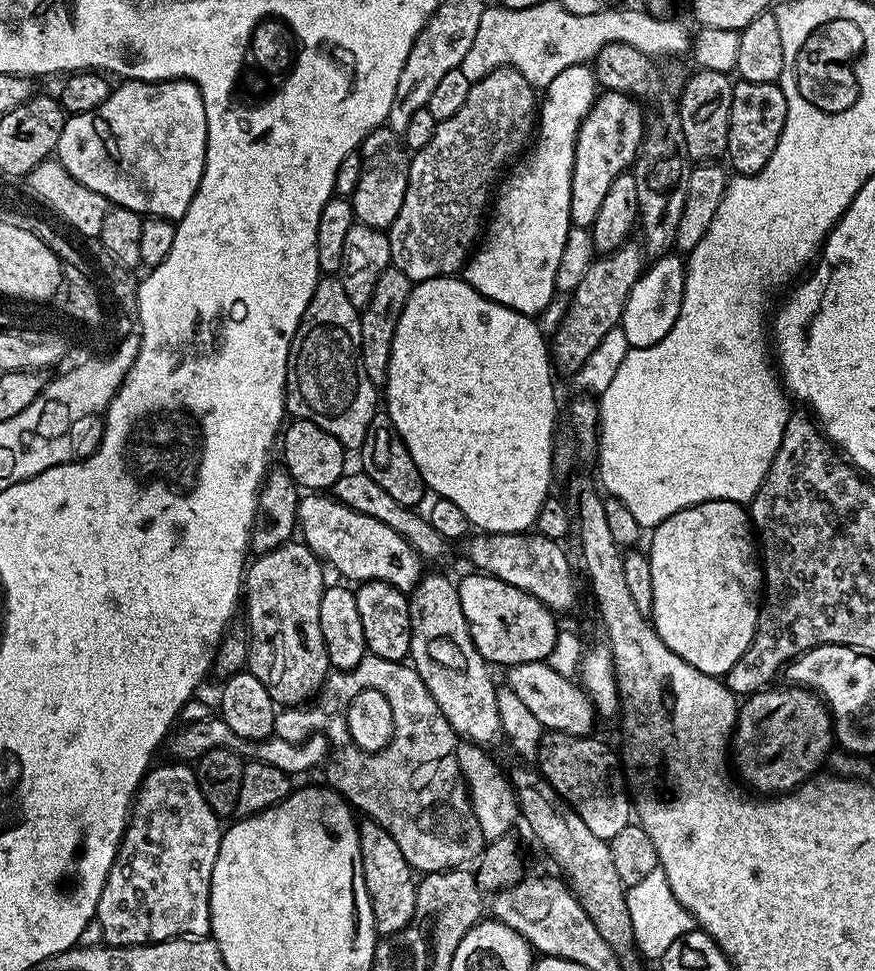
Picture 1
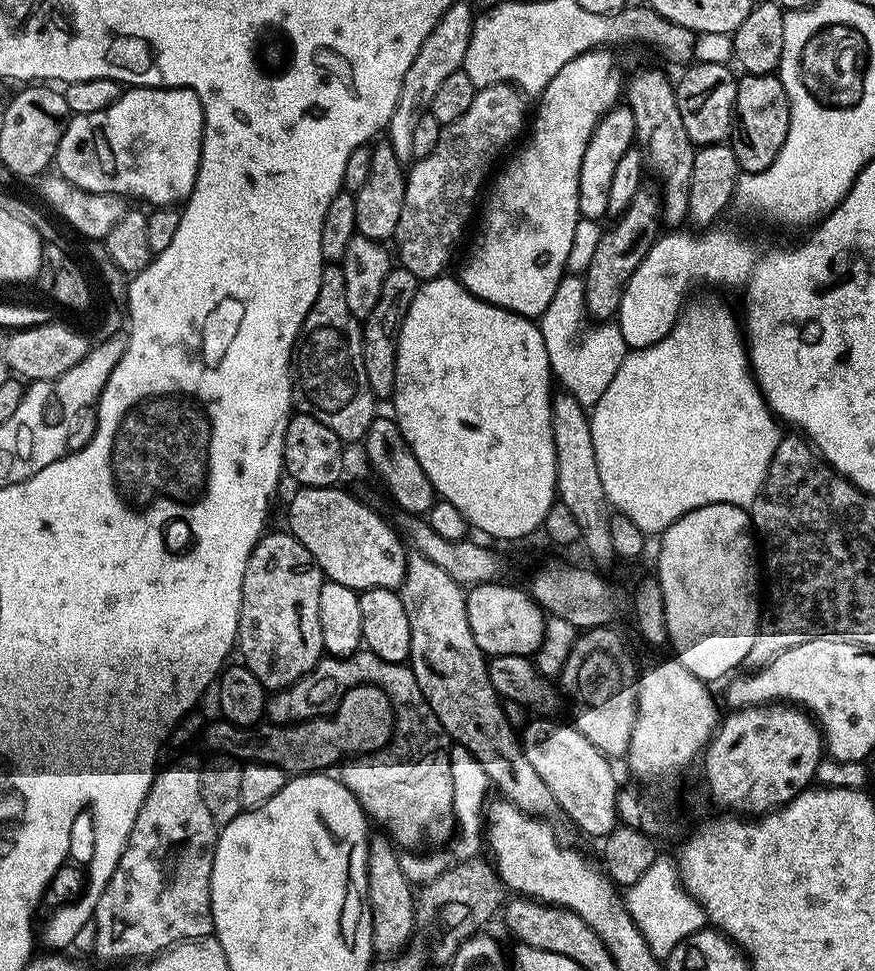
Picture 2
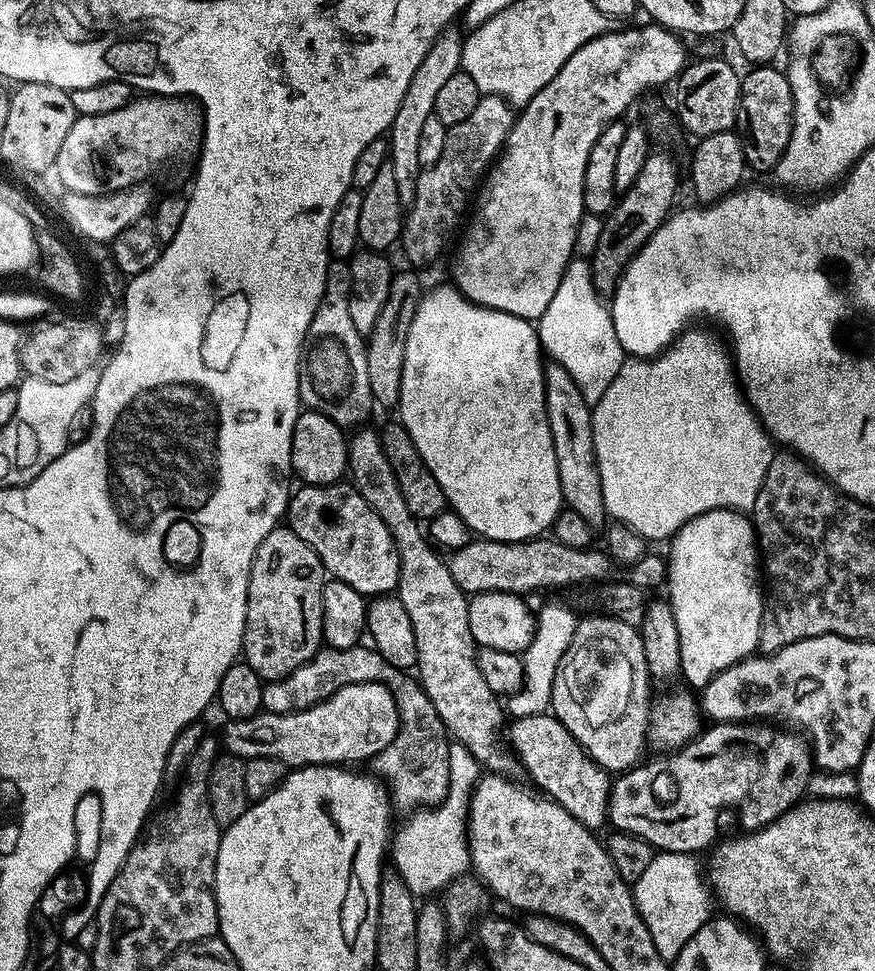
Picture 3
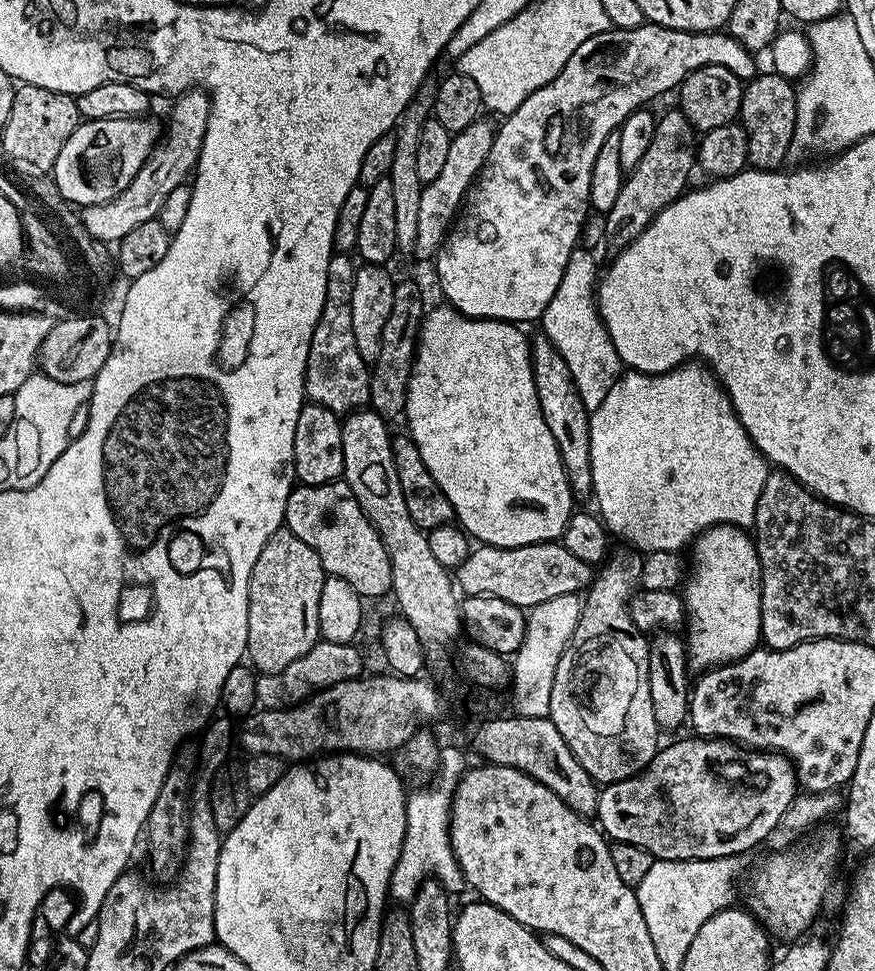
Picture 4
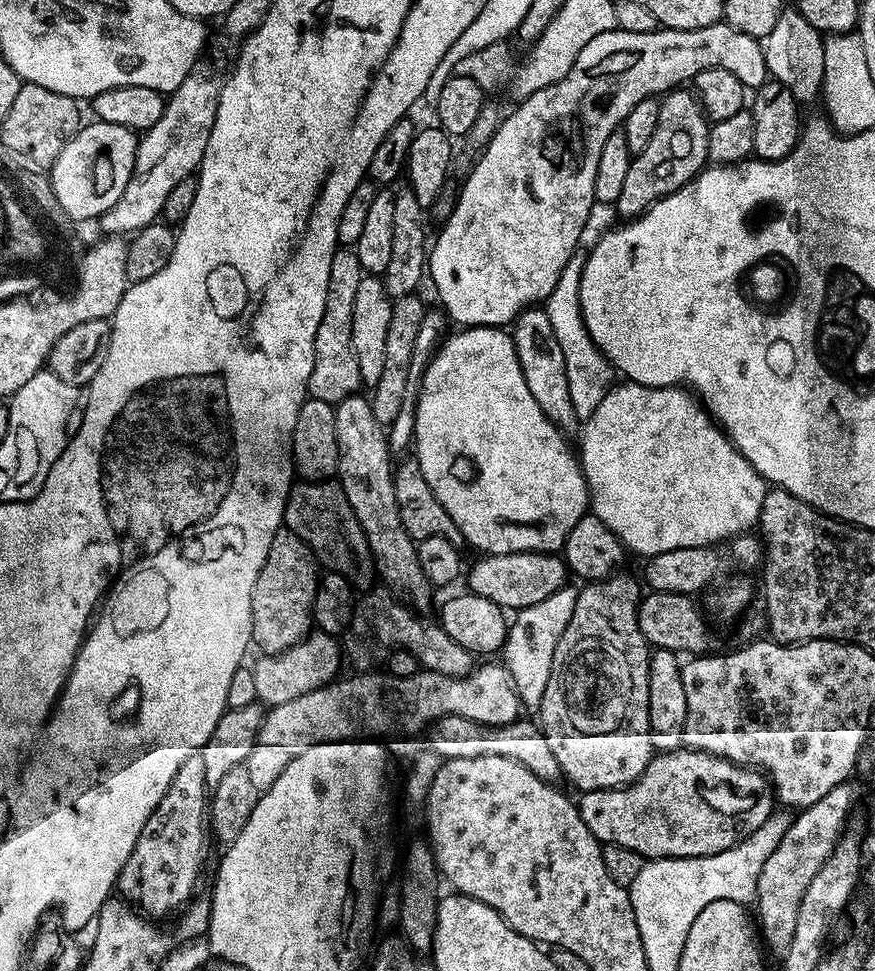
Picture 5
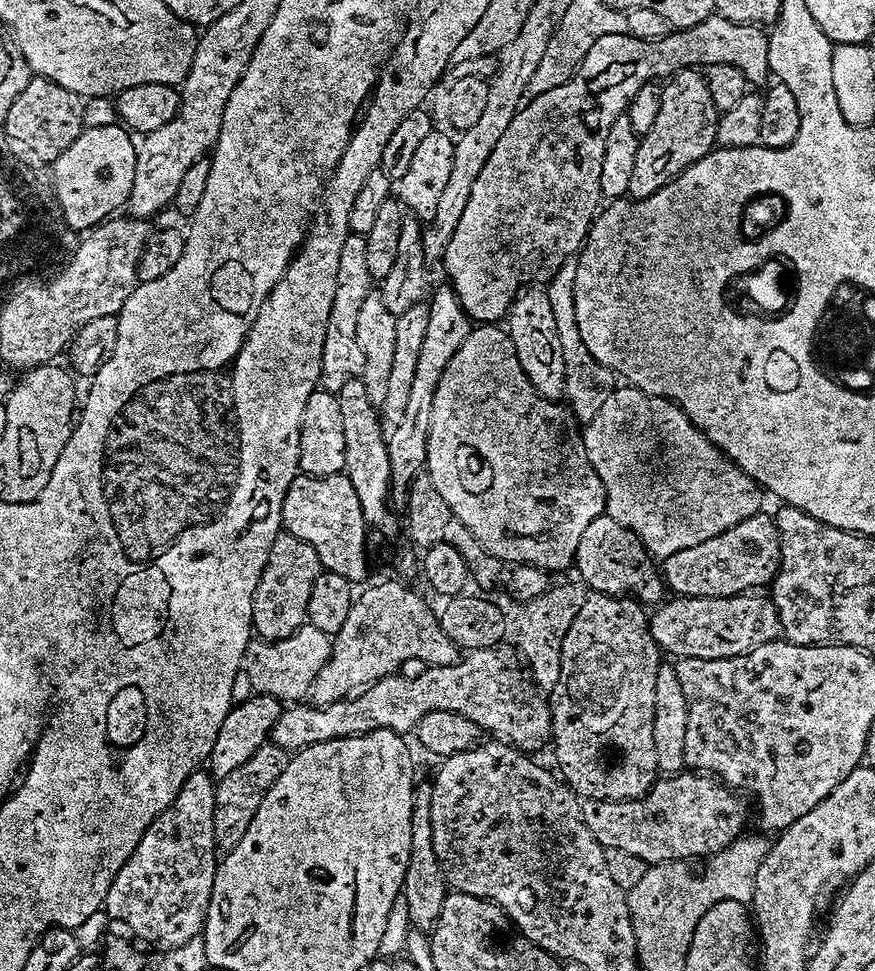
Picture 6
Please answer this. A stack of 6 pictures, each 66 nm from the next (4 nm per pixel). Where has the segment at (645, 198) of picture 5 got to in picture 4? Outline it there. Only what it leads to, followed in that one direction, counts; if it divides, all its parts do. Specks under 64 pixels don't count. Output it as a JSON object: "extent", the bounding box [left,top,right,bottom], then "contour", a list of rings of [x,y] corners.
{"extent":[606,110,698,250],"contour":[[[673,110],[657,119],[654,142],[650,142],[642,162],[638,162],[633,172],[625,175],[622,190],[618,190],[618,198],[606,214],[606,240],[608,244],[613,244],[613,249],[619,250],[633,244],[661,210],[684,195],[689,187],[688,179],[691,178],[692,171],[695,173],[698,168],[697,147],[698,133],[683,112]]]}

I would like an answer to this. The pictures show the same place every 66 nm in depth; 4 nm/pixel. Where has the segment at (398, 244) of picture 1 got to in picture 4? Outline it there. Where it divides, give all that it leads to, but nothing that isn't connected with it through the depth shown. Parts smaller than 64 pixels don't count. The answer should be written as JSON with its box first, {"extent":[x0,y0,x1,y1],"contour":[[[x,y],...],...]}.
{"extent":[415,118,496,257],"contour":[[[487,118],[475,120],[466,130],[455,133],[450,142],[450,151],[442,166],[442,174],[438,178],[427,181],[422,190],[422,203],[418,210],[418,238],[416,239],[415,255],[435,257],[440,251],[441,244],[461,211],[468,195],[468,189],[479,177],[482,166],[490,154],[490,146],[494,146],[496,128]]]}

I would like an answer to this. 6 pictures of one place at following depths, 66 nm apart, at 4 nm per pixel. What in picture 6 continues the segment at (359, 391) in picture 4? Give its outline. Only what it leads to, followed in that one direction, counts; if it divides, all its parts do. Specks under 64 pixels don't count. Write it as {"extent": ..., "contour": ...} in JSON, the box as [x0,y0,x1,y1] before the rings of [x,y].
{"extent":[319,234,370,394],"contour":[[[349,234],[344,237],[338,254],[336,285],[330,302],[328,321],[324,324],[319,383],[323,391],[335,394],[343,384],[359,377],[364,363],[362,350],[358,350],[358,342],[354,338],[354,322],[358,322],[358,306],[362,306],[369,291],[370,277],[366,270],[366,244],[363,235]]]}

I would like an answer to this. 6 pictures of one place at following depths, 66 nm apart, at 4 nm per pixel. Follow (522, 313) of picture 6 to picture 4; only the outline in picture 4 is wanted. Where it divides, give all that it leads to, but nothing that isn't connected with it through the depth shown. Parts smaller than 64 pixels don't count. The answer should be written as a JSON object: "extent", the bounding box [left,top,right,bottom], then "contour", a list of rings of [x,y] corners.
{"extent":[532,334,592,498],"contour":[[[540,334],[532,345],[532,373],[538,394],[538,402],[542,406],[542,418],[546,418],[546,426],[550,426],[550,434],[554,434],[554,442],[558,442],[558,450],[562,454],[564,469],[572,486],[573,497],[586,498],[592,496],[592,467],[590,466],[590,413],[578,394],[578,386],[574,386],[574,378],[570,374],[570,366],[566,366],[566,358],[558,354],[558,350],[548,337]]]}

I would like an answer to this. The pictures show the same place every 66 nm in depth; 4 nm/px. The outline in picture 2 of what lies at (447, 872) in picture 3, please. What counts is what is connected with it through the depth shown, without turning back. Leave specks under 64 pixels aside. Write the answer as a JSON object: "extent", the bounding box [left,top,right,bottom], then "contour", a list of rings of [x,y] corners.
{"extent":[400,745,490,886],"contour":[[[453,745],[450,749],[450,760],[452,766],[452,776],[454,778],[454,802],[452,803],[452,812],[455,823],[459,823],[460,830],[460,838],[456,839],[454,842],[454,846],[452,848],[452,854],[454,858],[446,852],[438,852],[436,854],[418,854],[419,852],[406,852],[403,853],[400,857],[400,865],[402,866],[403,873],[406,874],[409,881],[413,884],[422,886],[432,879],[436,879],[439,875],[443,874],[444,871],[449,869],[454,860],[461,862],[465,860],[472,860],[481,855],[481,848],[484,848],[484,823],[486,820],[486,805],[488,802],[488,797],[486,798],[486,794],[490,792],[490,781],[488,775],[485,770],[482,769],[482,764],[478,762],[476,758],[465,747],[460,745]]]}

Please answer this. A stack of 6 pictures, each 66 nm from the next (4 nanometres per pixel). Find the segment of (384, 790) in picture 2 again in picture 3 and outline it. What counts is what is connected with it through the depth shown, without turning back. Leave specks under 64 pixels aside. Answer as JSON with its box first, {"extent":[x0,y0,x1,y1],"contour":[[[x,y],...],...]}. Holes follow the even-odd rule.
{"extent":[370,692,450,810],"contour":[[[416,692],[416,712],[408,716],[408,732],[404,732],[404,736],[399,737],[400,740],[394,738],[396,748],[386,746],[388,752],[382,750],[377,756],[372,757],[370,767],[373,769],[371,768],[371,771],[381,781],[390,785],[390,799],[397,809],[415,810],[425,806],[439,805],[448,792],[450,744],[448,740],[440,744],[440,741],[446,738],[446,729],[426,693]],[[408,736],[412,736],[412,740],[408,740]],[[416,740],[420,740],[420,760],[400,760],[404,752],[416,752],[416,748],[412,748]],[[408,784],[412,784],[412,788],[408,788]]]}

